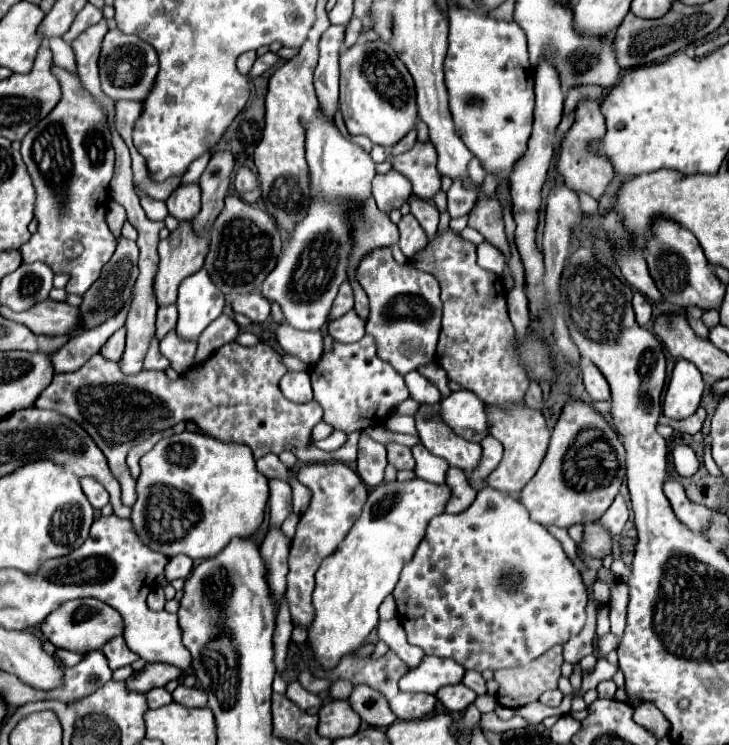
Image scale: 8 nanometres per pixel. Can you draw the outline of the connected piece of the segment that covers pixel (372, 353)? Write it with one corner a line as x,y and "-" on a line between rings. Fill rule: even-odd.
364,335
356,343
334,343
332,353
320,357
310,369
314,399
324,409
324,423
344,433
362,431
366,427
382,425
390,413
410,397
404,377
386,361
378,359
376,345
370,335

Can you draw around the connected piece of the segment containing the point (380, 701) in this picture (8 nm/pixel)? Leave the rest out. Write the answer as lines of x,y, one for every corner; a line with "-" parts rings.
366,685
354,687
354,691
348,697
348,703
370,727
386,729
396,721
396,715
390,711
386,699

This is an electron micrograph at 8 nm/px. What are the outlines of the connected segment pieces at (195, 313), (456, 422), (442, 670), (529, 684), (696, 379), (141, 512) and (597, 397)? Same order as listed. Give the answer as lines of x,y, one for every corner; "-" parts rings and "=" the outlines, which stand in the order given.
206,269
192,273
180,285
178,293
178,325
176,333
184,339
198,339
210,321
222,315
224,293
212,285
=
454,391
440,405
442,421
466,441
482,441
488,435
486,403
482,403
472,391
=
424,657
424,661
418,667
412,667
400,679
400,689
434,695
444,685
462,683
464,673
466,673
466,669
460,663
452,661
452,659
=
556,645
556,647
548,649
548,653
540,655
538,659
530,661
530,663
524,665
524,667
500,669
500,671
496,671
496,673
494,673
494,679
500,683
500,689
498,689
498,693
496,693
498,703
500,703
502,707
512,707
512,709
516,709
516,707
520,707
520,705
510,705
510,703
522,703
522,705
526,705
526,703
530,703
530,701
536,701
544,691
556,689
556,687
558,687
556,679
560,679
560,665
562,665
562,663
564,663
564,659
562,659
562,647
=
680,359
672,371
662,411
670,419
686,419
696,413
706,385
696,365
=
182,431
178,435
172,435
172,437
166,437
166,439
160,439
152,451
148,451
142,461
140,461
140,467
142,467
142,473
138,477
138,501
134,503
132,507
132,523
134,523
134,529
136,533
140,535
140,539
154,551
160,551
168,557
174,557
174,555
188,555
190,559
194,561
200,561
200,559
208,559
208,557
214,557
216,553
220,553
228,541
232,537
242,537
242,539
248,539
256,533
256,529
262,525
264,521
264,509
266,509
266,503
268,503
268,483
266,483
266,477
262,473
258,473
256,469
256,461
252,457
252,451
244,445
224,445
224,441
216,441
214,437
208,437
206,433
192,433
192,431
=
584,363
580,367
580,371
582,371
584,387
586,387
588,395
592,397
592,401
608,401
610,399
610,389
608,389
608,383
606,383
604,375
598,371
598,367
592,365
592,363

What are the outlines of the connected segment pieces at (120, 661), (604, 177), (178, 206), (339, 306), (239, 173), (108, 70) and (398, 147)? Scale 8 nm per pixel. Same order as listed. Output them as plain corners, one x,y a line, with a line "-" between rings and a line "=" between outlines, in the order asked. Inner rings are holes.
120,635
120,637
114,637
112,641
108,641
108,645
104,645
102,653
106,655
108,665
110,665
112,671
114,671
114,669
120,669
120,667
124,667
124,665
132,665
132,663
138,659
138,657
128,649
128,645
126,645
126,641
124,641
122,635
=
582,99
576,107
576,119
574,125
570,127
570,131
566,133
562,147
560,147
560,157
558,157
558,175
564,179
564,183
574,189
574,191
584,191
588,195
592,195
594,199
600,199
606,185
612,181
614,171
612,165
608,163
606,157
598,157
590,153
590,141
600,139
604,135
604,117
600,113
598,101
594,99
=
180,185
166,199
168,213
178,221
190,221
200,211
200,185
=
344,281
344,283
340,285
340,291
338,291
338,297
336,297
336,301
334,301
334,305
332,305
332,311
330,311
330,315
328,315
328,321
336,319
338,315
348,313
348,311
352,309
352,305
354,305
352,287
350,287
348,281
=
238,167
238,169
236,169
234,187
236,187
236,191
238,191
238,193
248,191
248,189
258,187
258,179
256,179
256,175
254,175
248,167
=
114,29
108,31
102,43
102,53
100,53
100,81
102,81
102,91
112,97
114,101
144,101
148,93
154,87
154,77
158,73
158,55
148,45
146,41
134,37
134,35
124,35
122,31
=
412,129
412,131
408,131
394,147
392,147
392,155
396,155
396,153
404,153
404,151
408,151
412,145
414,145
414,141
416,141
416,131

